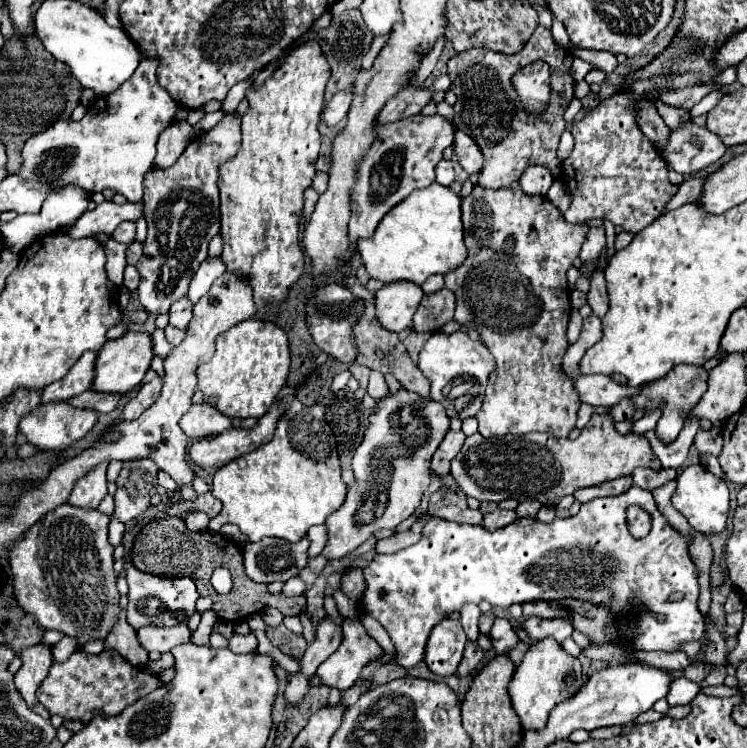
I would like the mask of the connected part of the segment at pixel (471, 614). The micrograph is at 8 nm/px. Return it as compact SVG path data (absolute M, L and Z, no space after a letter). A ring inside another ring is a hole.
M463 604L459 608L459 622L461 622L461 626L471 642L477 642L477 638L479 638L479 628L477 628L479 614L481 612L479 612L477 604Z

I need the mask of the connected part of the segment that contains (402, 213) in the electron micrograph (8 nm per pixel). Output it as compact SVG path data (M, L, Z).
M433 182L427 190L415 190L411 198L395 206L377 226L371 240L359 244L359 254L371 278L383 284L405 280L421 286L433 274L447 274L459 268L467 258L459 204L461 198L451 188Z

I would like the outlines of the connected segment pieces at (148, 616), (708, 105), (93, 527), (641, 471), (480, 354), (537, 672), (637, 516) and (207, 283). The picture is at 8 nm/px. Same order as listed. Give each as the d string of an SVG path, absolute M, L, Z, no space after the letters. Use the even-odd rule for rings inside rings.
M125 560L125 578L129 584L129 606L127 606L127 622L139 630L143 626L177 626L185 624L187 618L195 612L195 602L199 592L191 578L163 578L141 572L133 566L133 562Z
M711 92L709 96L705 96L699 104L695 104L691 110L689 110L689 116L695 118L695 116L701 116L701 114L707 114L719 100L721 100L723 92Z
M61 504L37 520L19 542L9 548L9 562L13 570L13 588L17 604L35 618L43 630L59 630L65 636L77 638L79 650L91 640L105 640L119 620L119 592L113 570L113 546L107 540L109 516L99 510L85 510L71 504Z
M635 468L635 472L633 472L633 482L635 482L639 488L655 490L655 488L663 486L665 482L675 480L675 476L677 476L677 470L672 468L663 468L663 470L659 470L659 472L649 470L649 468Z
M457 330L453 334L435 332L425 342L417 366L431 382L431 398L443 404L449 418L459 418L463 422L477 416L485 398L487 380L495 372L495 358L481 342L471 340L463 330Z
M545 636L531 644L531 648L525 652L521 664L517 666L513 680L509 684L509 696L513 702L513 708L517 716L521 718L521 724L525 730L541 730L547 724L549 712L559 704L571 698L581 686L585 684L581 662L573 656L569 656L559 642L555 642L553 636Z
M630 506L627 510L628 529L635 538L645 537L651 529L651 517L639 506Z
M209 256L207 260L203 260L203 264L199 266L195 278L191 280L191 288L189 288L189 294L187 294L191 298L191 302L197 304L207 294L207 290L211 288L211 284L219 276L225 274L225 270L227 270L227 266L225 266L225 262L223 262L221 256L213 256L213 258Z

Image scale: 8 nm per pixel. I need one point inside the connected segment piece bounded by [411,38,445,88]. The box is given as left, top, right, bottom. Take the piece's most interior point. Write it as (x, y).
(428, 63)

